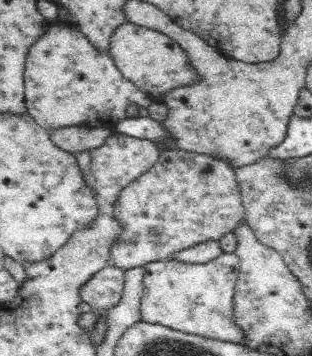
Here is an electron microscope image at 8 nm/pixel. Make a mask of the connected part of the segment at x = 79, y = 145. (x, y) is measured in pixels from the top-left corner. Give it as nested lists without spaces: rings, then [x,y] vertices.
[[[80,125],[64,126],[50,130],[50,139],[65,150],[78,152],[101,146],[112,132],[113,129],[106,128],[81,130]]]

